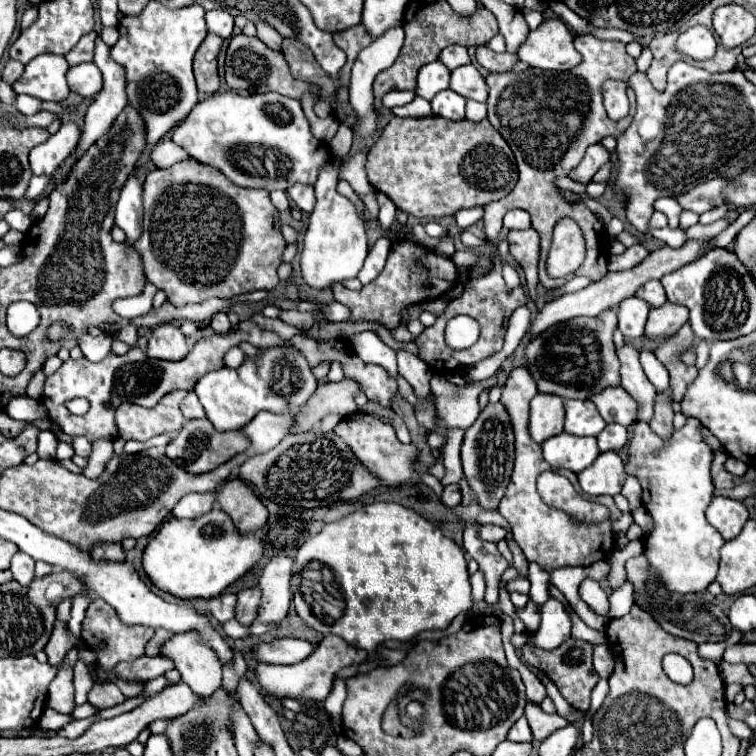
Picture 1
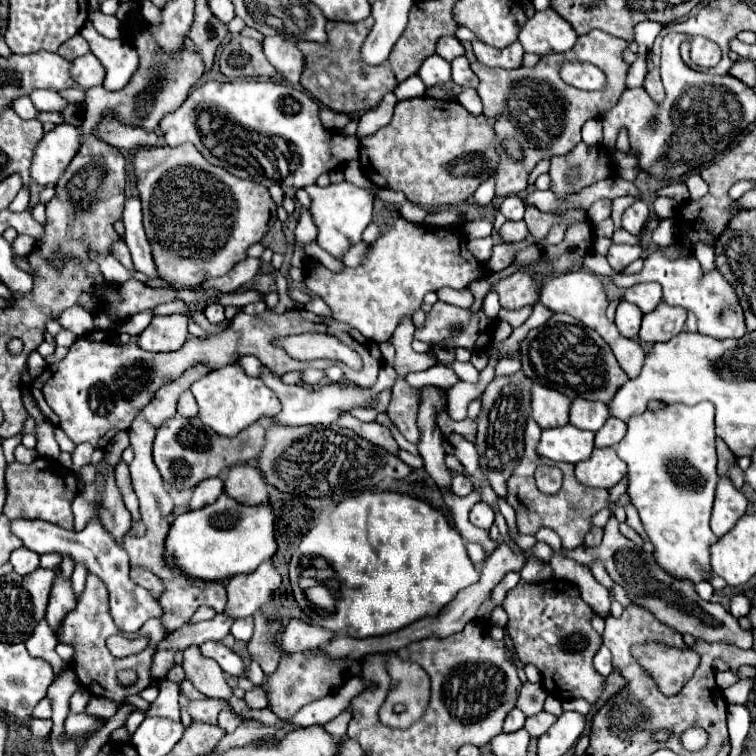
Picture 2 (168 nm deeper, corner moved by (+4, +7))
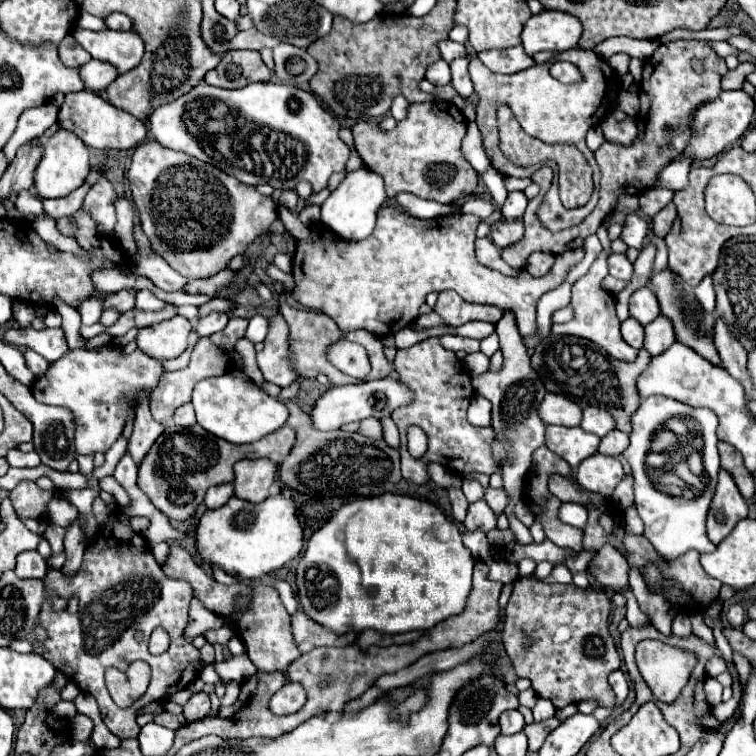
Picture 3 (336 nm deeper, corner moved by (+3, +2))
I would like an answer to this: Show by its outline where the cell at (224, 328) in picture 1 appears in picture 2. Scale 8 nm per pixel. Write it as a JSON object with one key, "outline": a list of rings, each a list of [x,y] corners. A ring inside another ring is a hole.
{"outline":[[[211,302],[207,308],[205,308],[205,316],[211,324],[221,324],[225,320],[225,314],[223,314],[223,306],[219,302]]]}

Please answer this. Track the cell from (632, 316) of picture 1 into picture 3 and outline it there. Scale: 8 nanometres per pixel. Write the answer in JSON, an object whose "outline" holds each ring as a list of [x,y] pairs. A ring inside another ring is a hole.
{"outline":[[[628,317],[626,321],[622,321],[622,337],[624,341],[634,347],[634,349],[642,349],[642,341],[644,341],[644,327],[634,321],[632,317]]]}

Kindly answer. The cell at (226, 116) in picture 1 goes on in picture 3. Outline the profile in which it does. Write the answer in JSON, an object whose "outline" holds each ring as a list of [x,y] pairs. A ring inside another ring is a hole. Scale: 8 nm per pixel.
{"outline":[[[202,81],[176,101],[156,107],[150,113],[148,123],[150,133],[160,145],[206,161],[246,185],[268,183],[274,189],[294,189],[296,183],[310,181],[318,193],[328,185],[328,177],[332,173],[346,171],[346,161],[350,157],[348,145],[338,137],[340,123],[336,115],[320,105],[314,93],[286,83],[250,83],[244,89],[226,91],[220,87],[210,87]]]}

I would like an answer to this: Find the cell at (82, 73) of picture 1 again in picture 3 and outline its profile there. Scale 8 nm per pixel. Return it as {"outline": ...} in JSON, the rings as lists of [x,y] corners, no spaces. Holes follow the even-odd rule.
{"outline":[[[90,59],[86,65],[80,67],[80,77],[86,85],[86,89],[90,91],[104,91],[116,77],[118,77],[118,69],[110,63],[102,63],[98,59]]]}

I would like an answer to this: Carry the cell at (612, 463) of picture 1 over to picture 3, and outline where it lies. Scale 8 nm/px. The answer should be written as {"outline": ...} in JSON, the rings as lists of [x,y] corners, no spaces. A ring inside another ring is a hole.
{"outline":[[[594,453],[592,457],[584,459],[576,469],[576,481],[586,491],[600,493],[604,497],[610,497],[620,483],[624,471],[616,457]]]}

